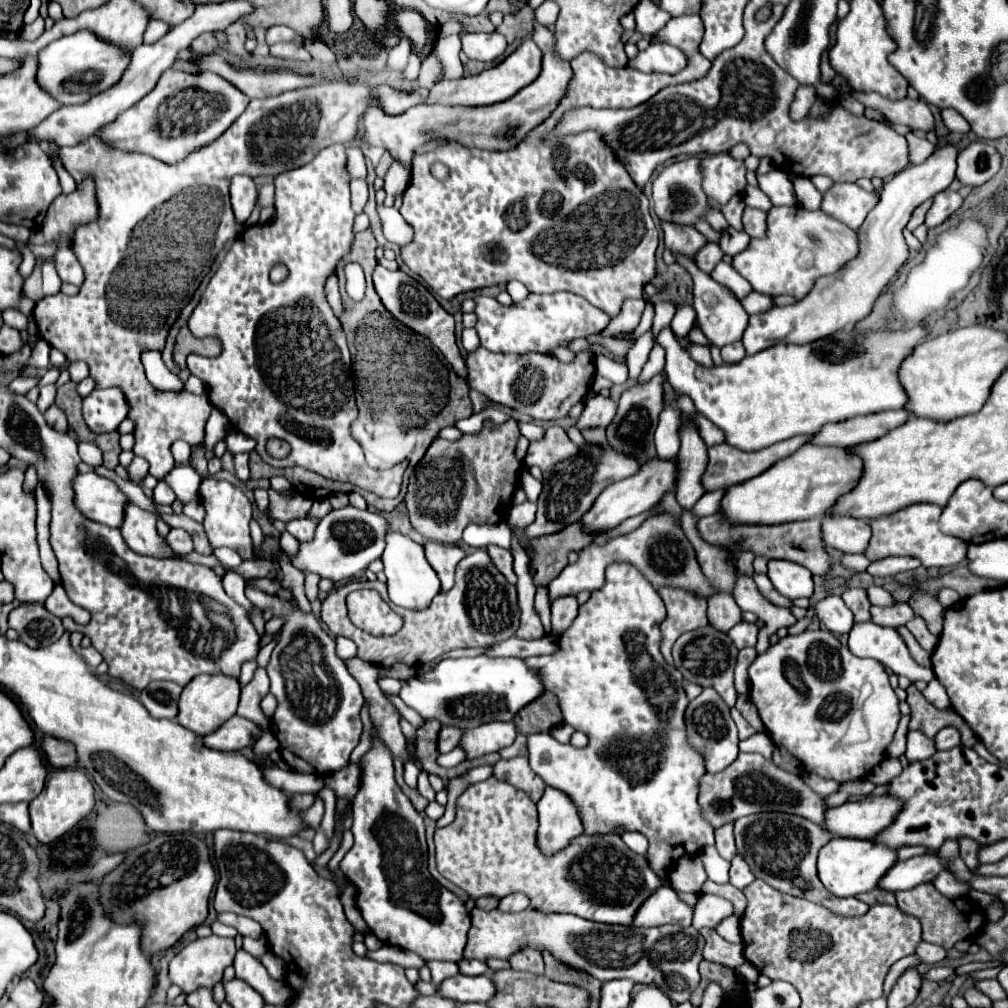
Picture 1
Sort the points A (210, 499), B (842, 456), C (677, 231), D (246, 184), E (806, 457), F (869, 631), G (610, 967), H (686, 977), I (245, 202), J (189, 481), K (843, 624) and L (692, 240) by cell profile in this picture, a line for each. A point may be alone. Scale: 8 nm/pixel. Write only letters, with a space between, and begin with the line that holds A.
A
B E
C L
D I
F
G H
J
K

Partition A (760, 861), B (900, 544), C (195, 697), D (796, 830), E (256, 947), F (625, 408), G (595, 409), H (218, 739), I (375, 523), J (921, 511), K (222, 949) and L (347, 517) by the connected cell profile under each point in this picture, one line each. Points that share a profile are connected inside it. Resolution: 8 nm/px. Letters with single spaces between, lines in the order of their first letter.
A D
B J
C
E
F
G
H
I L
K

